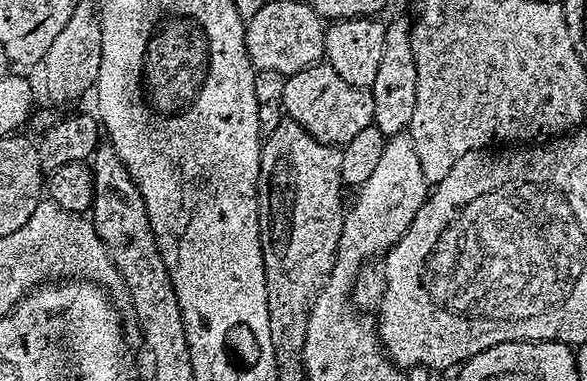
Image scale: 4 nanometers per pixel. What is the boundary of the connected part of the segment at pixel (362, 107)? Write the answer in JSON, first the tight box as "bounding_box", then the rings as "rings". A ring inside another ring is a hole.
{"bounding_box":[280,63,373,147],"rings":[[[327,63],[308,65],[303,71],[285,78],[280,104],[285,105],[284,116],[309,133],[322,145],[343,147],[363,127],[373,124],[373,95],[368,89],[353,89]]]}

